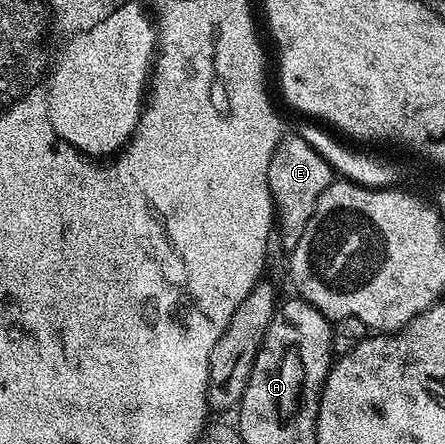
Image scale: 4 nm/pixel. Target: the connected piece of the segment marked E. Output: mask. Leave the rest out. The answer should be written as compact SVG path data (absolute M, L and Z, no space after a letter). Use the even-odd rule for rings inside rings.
M283 136L268 167L268 187L276 210L276 237L283 241L287 250L293 251L296 243L300 243L300 235L304 235L304 227L308 227L312 211L316 211L316 199L324 195L331 180L330 165L302 137Z

